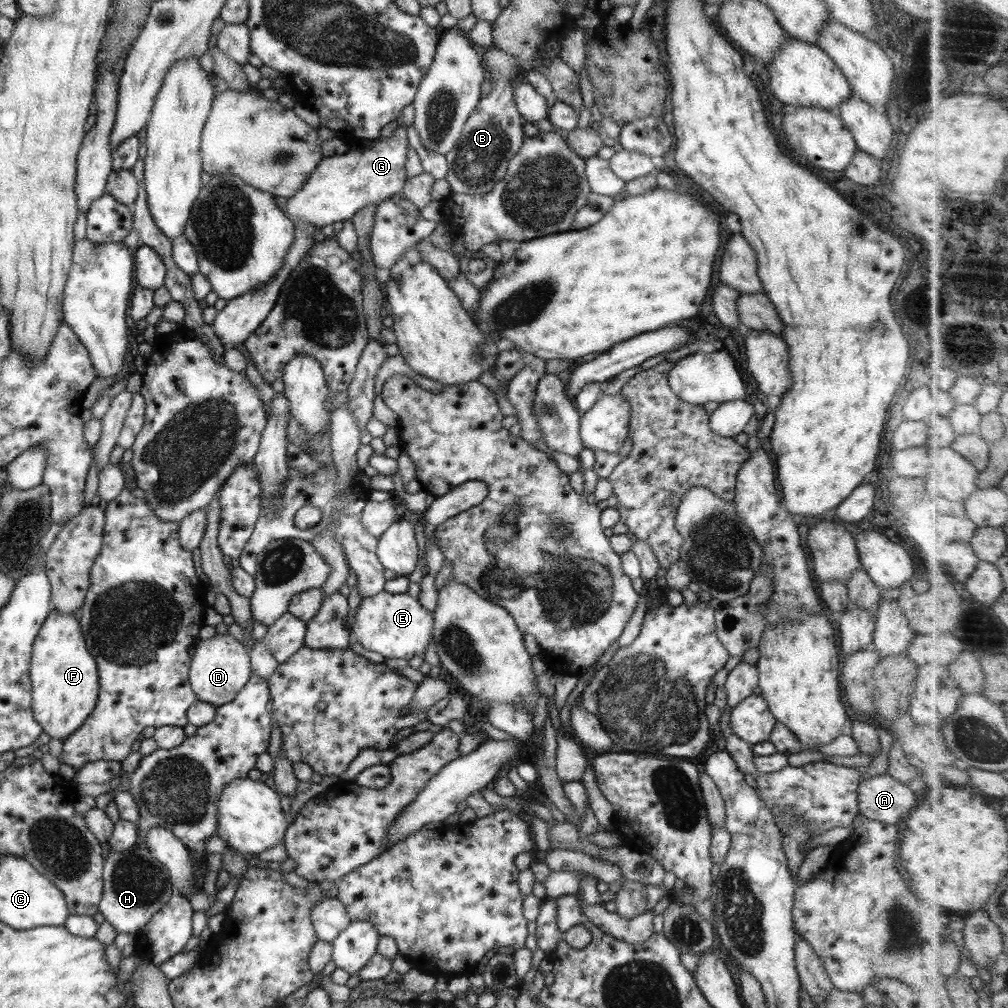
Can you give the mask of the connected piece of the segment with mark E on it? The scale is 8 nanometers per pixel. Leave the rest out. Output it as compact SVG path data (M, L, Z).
M381 592L375 596L363 598L355 610L351 621L347 622L354 641L369 652L377 652L383 658L404 658L423 656L429 638L433 634L433 614L421 607L415 599L404 594Z

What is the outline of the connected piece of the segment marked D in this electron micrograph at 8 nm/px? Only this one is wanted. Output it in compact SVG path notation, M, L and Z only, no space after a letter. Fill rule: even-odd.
M228 633L215 634L209 639L196 642L195 652L190 658L188 681L197 701L213 706L231 702L251 675L248 651Z

